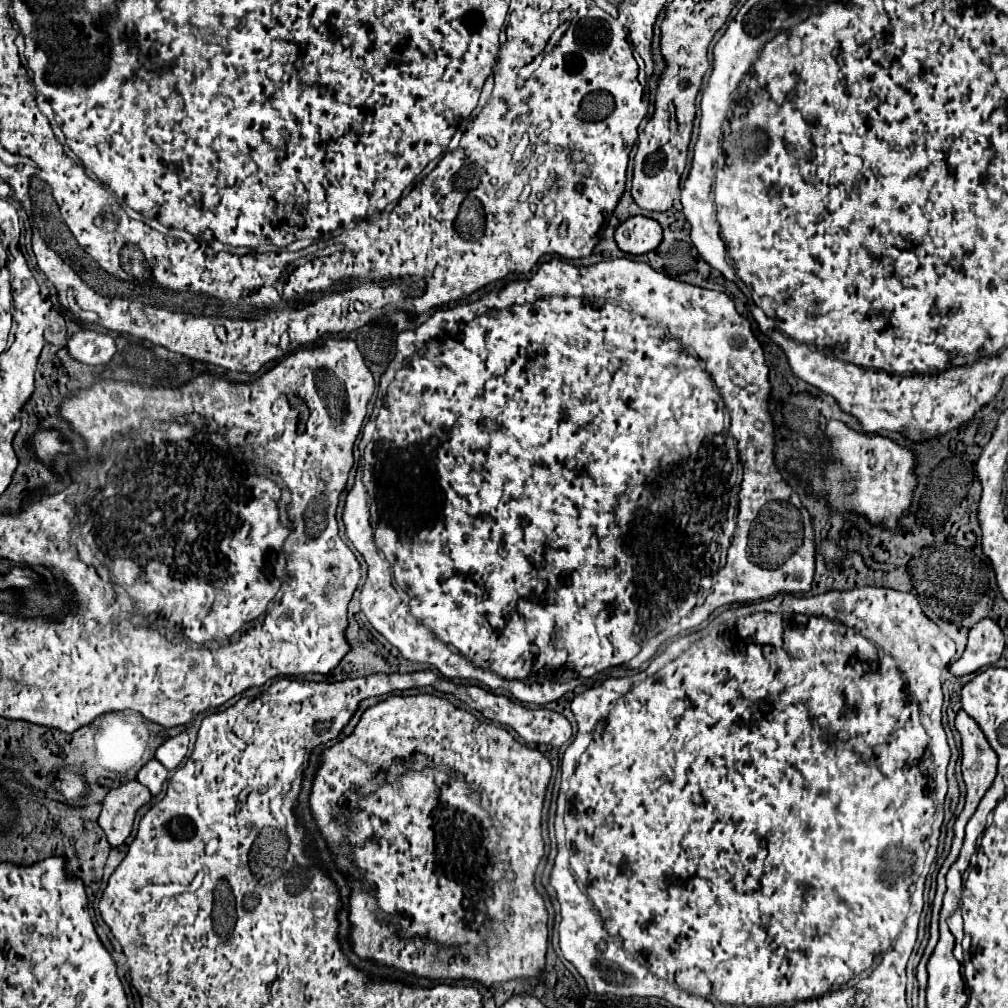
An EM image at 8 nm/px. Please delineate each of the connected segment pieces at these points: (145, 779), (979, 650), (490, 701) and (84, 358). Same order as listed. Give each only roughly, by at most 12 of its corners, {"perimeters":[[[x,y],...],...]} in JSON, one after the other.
{"perimeters":[[[156,761],[138,771],[138,781],[158,795],[168,771]],[[992,619],[970,629],[962,657],[948,665],[954,677],[994,665],[1004,635]],[[478,685],[456,697],[526,743],[560,747],[572,735],[562,713],[528,709]],[[82,329],[68,339],[80,363],[106,365],[116,343],[106,333]]]}

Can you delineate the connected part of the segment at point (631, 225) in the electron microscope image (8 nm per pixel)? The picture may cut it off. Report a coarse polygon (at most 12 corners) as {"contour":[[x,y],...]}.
{"contour":[[630,217],[616,229],[620,251],[644,255],[662,241],[650,217]]}

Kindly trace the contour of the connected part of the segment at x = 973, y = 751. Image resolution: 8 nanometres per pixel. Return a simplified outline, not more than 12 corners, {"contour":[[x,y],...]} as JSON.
{"contour":[[956,715],[966,805],[956,817],[940,883],[958,859],[964,827],[996,777],[996,753],[976,721]]}

